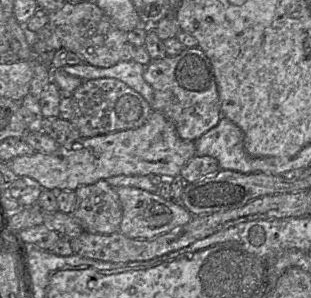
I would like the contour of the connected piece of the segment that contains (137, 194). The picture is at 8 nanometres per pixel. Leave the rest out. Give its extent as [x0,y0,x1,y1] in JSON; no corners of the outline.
[114,187,193,239]

